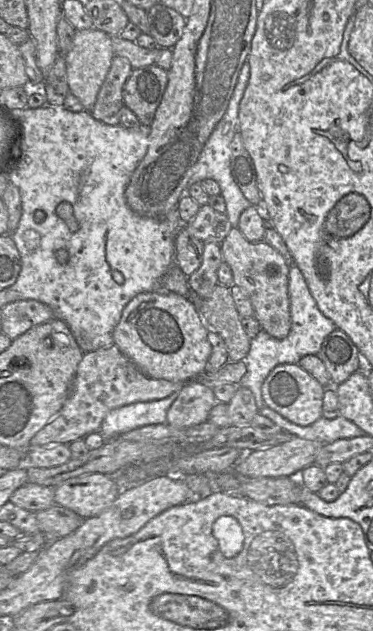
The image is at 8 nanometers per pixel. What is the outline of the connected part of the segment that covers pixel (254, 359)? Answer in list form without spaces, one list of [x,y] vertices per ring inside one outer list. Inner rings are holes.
[[[290,265],[288,293],[291,314],[290,333],[286,338],[279,340],[264,330],[260,330],[258,335],[251,339],[250,350],[244,360],[247,371],[240,385],[248,388],[254,394],[258,410],[266,406],[262,398],[262,386],[269,373],[278,365],[298,364],[307,355],[317,355],[325,338],[337,328],[334,322],[319,310],[302,272],[296,265]]]

